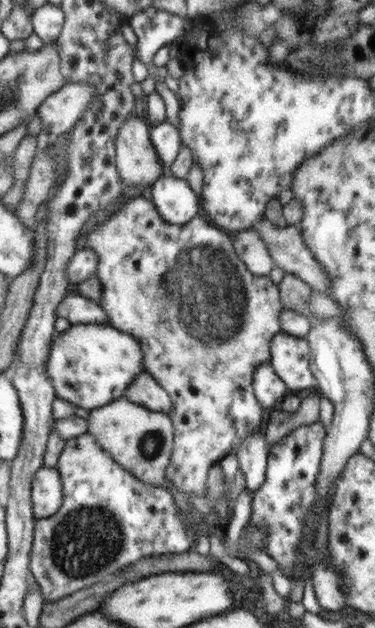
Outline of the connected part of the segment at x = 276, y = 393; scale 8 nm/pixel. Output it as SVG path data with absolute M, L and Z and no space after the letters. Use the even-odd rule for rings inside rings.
M269 361L259 365L253 372L252 390L257 403L264 405L265 409L277 407L287 393L291 393L280 377L277 377Z

